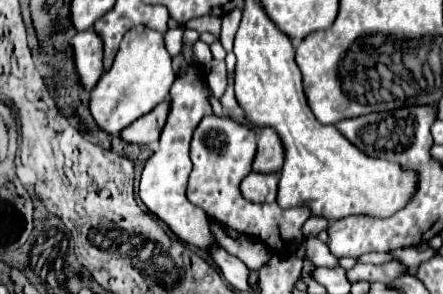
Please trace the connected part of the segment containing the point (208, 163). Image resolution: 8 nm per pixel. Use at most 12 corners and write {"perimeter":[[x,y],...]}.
{"perimeter":[[230,118],[194,130],[188,200],[280,252],[310,208],[242,198],[256,132]]}

